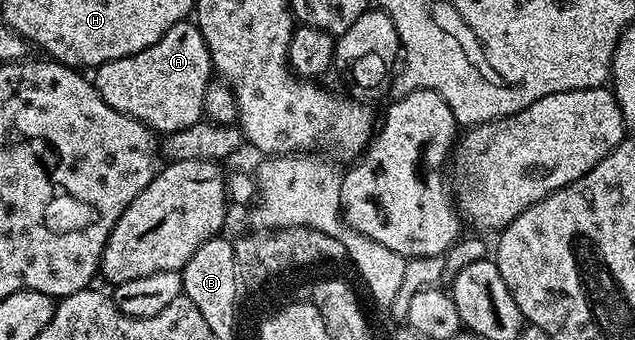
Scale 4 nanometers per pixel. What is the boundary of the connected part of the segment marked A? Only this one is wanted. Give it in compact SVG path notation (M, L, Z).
M185 21L170 25L166 33L154 45L134 53L130 57L122 57L114 61L106 61L95 68L94 82L102 101L110 105L110 109L118 109L118 113L126 113L126 117L134 117L139 123L151 127L153 132L167 133L186 129L190 125L204 119L202 97L206 97L206 85L214 78L210 49L196 28L195 22Z

